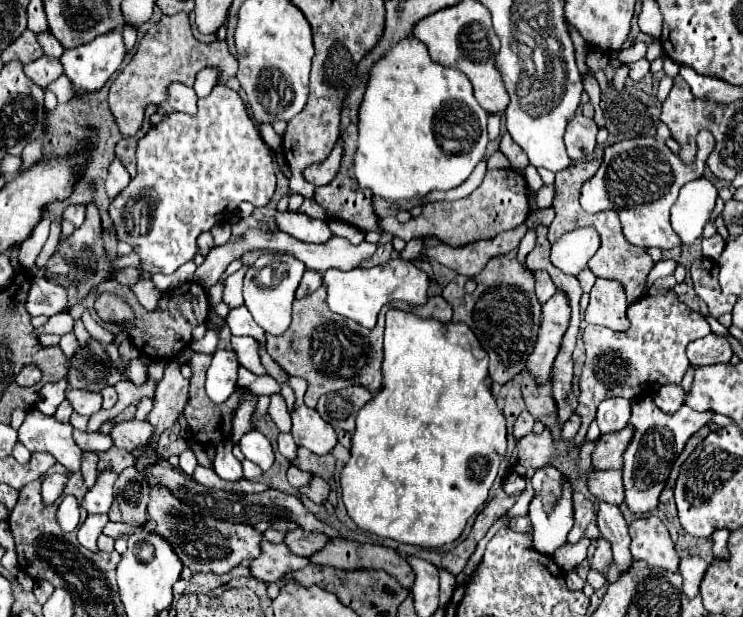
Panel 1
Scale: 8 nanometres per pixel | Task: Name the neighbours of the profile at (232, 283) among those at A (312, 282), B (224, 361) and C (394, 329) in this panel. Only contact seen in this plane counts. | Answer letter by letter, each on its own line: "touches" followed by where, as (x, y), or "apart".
A: apart
B: apart
C: apart

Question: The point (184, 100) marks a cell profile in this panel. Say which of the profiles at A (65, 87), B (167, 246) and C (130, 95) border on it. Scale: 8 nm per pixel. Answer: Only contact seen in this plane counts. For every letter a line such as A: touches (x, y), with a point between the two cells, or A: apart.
A: apart
B: touches (197, 108)
C: touches (176, 81)

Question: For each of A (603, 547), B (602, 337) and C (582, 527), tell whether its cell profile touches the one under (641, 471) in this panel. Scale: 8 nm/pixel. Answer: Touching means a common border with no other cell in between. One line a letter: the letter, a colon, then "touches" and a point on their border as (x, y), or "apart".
A: apart
B: touches (637, 396)
C: apart

